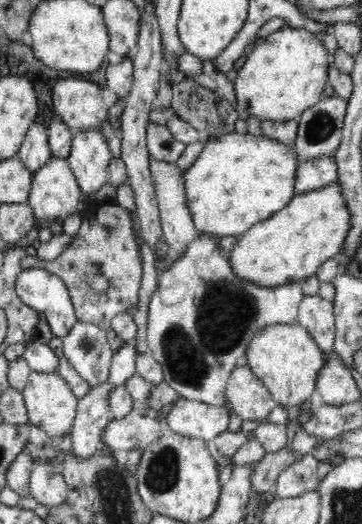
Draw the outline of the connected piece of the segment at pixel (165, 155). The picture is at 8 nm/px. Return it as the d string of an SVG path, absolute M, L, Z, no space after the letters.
M151 120L146 126L146 139L149 156L157 160L166 160L176 164L182 152L186 150L185 145L174 138L165 126L154 124Z

